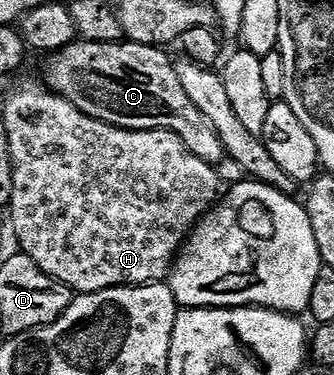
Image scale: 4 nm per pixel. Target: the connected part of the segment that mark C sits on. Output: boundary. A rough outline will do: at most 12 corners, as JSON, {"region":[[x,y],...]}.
{"region":[[79,39],[45,88],[121,129],[224,156],[157,45]]}

